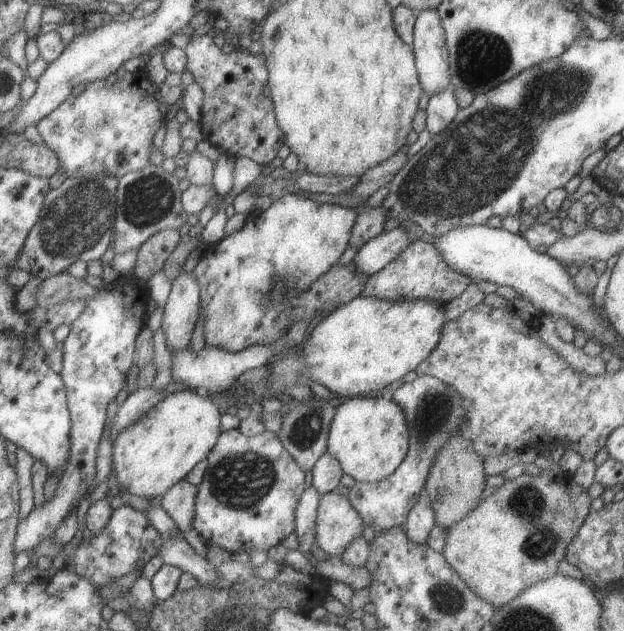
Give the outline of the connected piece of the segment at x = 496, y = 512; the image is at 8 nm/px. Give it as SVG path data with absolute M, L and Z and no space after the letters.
M549 468L537 476L523 472L507 480L493 495L482 499L473 511L445 530L443 557L475 595L495 609L500 608L531 584L557 573L557 565L565 557L567 544L591 510L590 500L588 490L577 485L569 473L553 474Z

